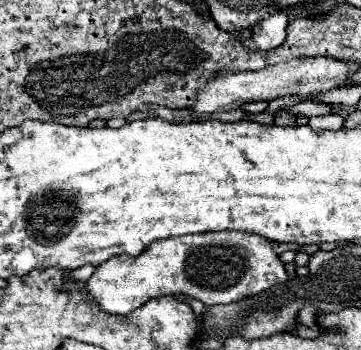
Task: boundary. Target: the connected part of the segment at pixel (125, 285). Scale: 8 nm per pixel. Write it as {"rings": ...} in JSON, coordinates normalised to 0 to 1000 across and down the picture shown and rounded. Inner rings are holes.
{"rings":[[[598,660],[504,671],[421,694],[393,729],[299,740],[244,797],[244,837],[299,894],[355,900],[421,849],[526,843],[571,877],[648,866],[792,809],[803,786],[753,711],[753,689],[681,660]]]}

